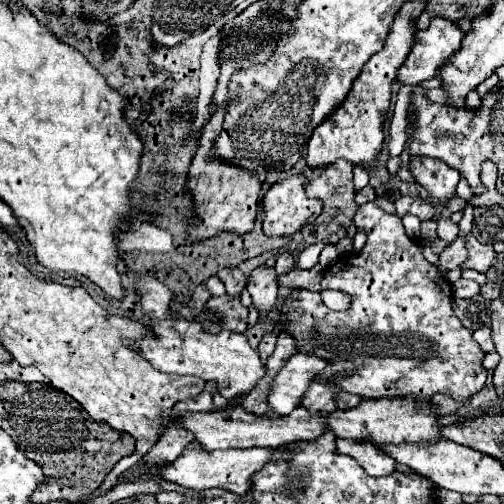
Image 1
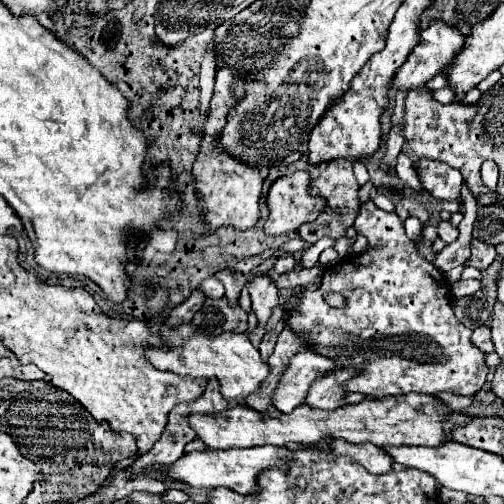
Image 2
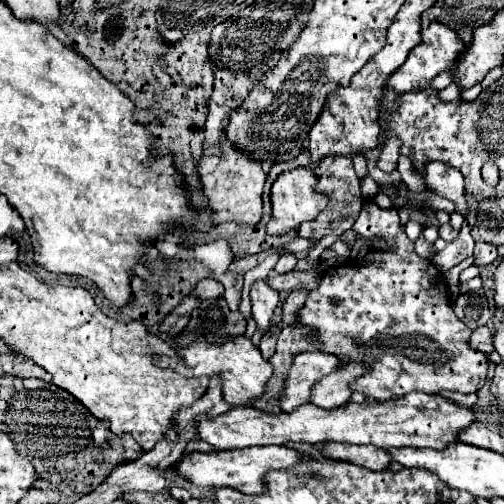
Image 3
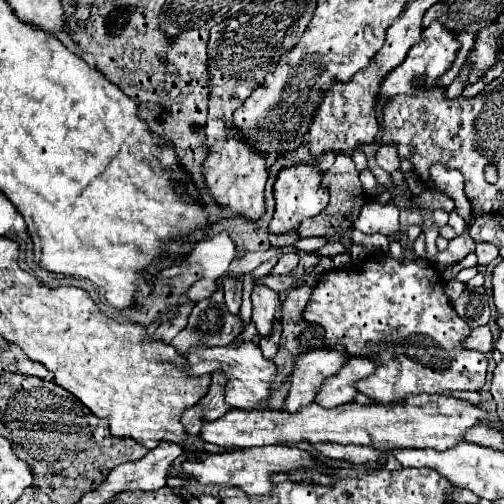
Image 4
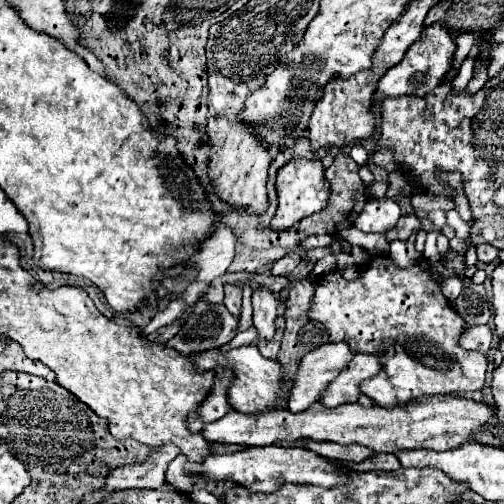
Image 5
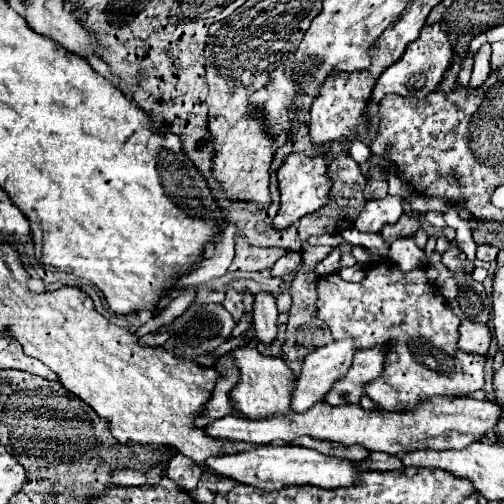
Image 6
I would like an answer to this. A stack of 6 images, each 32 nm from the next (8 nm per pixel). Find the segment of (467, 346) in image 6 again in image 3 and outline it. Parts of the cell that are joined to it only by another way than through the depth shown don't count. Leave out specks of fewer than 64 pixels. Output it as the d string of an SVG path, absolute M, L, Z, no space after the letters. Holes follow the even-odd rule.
M480 326L472 332L472 338L470 338L470 346L484 352L484 354L490 354L494 352L494 346L492 346L492 332L488 326Z

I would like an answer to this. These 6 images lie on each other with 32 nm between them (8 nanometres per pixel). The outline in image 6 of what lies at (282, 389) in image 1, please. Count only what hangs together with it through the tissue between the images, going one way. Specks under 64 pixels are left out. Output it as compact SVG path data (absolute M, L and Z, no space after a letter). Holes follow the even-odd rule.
M346 338L346 340L338 340L338 342L330 342L326 346L320 346L316 348L316 352L310 352L306 358L304 358L304 364L302 364L302 370L296 378L296 388L292 392L292 402L290 402L290 408L292 412L306 412L308 408L312 408L312 404L324 400L326 392L332 388L332 384L344 376L352 364L352 358L356 354L356 348L354 348L354 340L352 338Z

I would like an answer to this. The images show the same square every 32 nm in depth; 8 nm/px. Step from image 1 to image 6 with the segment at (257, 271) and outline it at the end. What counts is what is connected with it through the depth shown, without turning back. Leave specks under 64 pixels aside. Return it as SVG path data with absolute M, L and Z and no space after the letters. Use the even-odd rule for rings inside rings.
M258 292L254 296L254 330L258 342L270 346L278 326L276 326L278 310L276 310L276 298L270 292Z

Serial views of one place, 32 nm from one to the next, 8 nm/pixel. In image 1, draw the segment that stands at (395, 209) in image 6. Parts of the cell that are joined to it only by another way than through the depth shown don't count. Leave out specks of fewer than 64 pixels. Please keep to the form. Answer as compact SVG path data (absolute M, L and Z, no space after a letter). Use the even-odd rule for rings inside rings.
M366 202L362 206L358 206L356 210L356 218L354 218L354 224L360 222L360 226L366 230L368 234L368 240L364 244L364 248L352 256L340 256L334 264L330 264L324 272L324 278L322 278L322 288L332 288L332 290L342 290L346 294L352 296L352 306L346 310L346 312L334 312L334 310L328 310L320 298L320 292L310 292L310 290L292 290L288 294L288 298L282 302L282 306L278 308L278 326L282 332L288 332L292 334L292 338L300 344L300 352L304 354L310 354L310 356L320 356L324 360L330 362L328 368L324 368L324 372L320 372L320 376L316 376L314 380L320 380L320 382L334 382L340 390L344 392L350 392L350 394L356 394L360 396L362 400L380 400L380 398L404 398L404 396L412 396L416 400L430 400L434 394L446 394L458 402L470 398L472 394L480 392L484 388L484 382L486 382L486 370L482 368L482 360L484 360L484 352L480 350L480 346L474 342L472 338L472 330L464 328L464 326L458 326L458 318L454 316L454 310L452 310L452 286L450 282L446 282L444 274L438 272L438 268L434 264L430 264L424 254L422 254L422 244L414 238L410 238L406 232L404 232L404 226L402 226L402 220L400 216L396 214L388 214L384 212L378 204L374 202Z

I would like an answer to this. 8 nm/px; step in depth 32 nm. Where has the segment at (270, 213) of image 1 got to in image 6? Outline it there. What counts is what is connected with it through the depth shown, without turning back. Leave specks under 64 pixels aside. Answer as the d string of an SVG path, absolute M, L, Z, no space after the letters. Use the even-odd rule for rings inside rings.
M290 154L288 160L278 170L278 190L280 190L280 210L272 220L274 228L288 228L296 224L302 216L320 210L328 202L330 178L326 176L326 162L322 156L308 158L304 154Z

